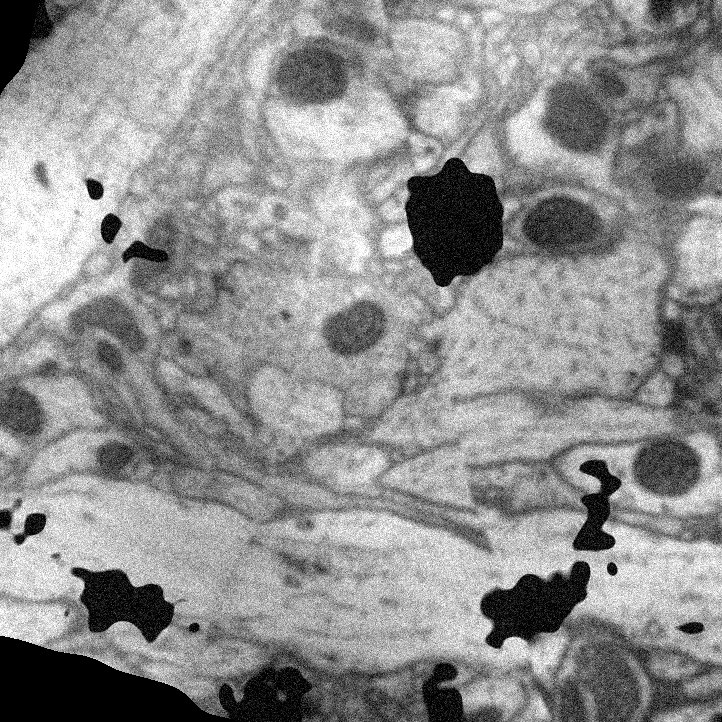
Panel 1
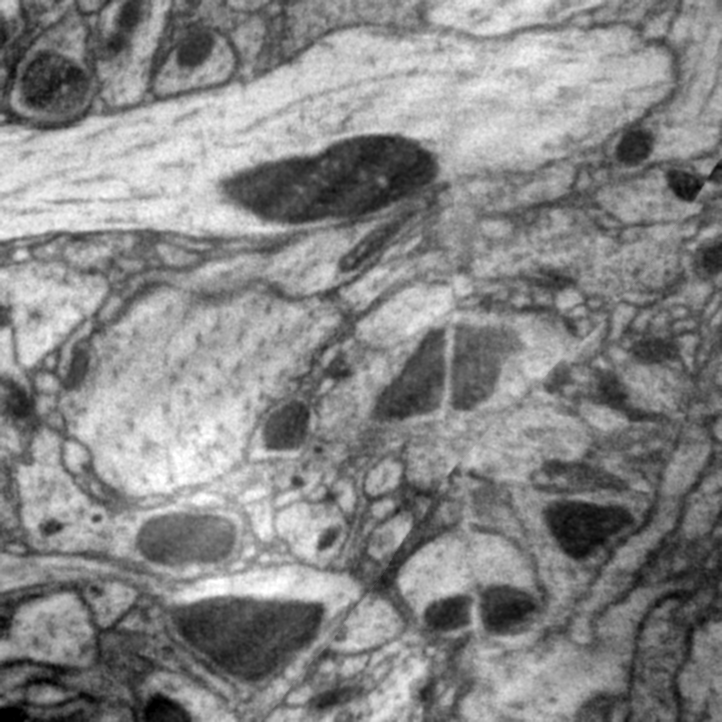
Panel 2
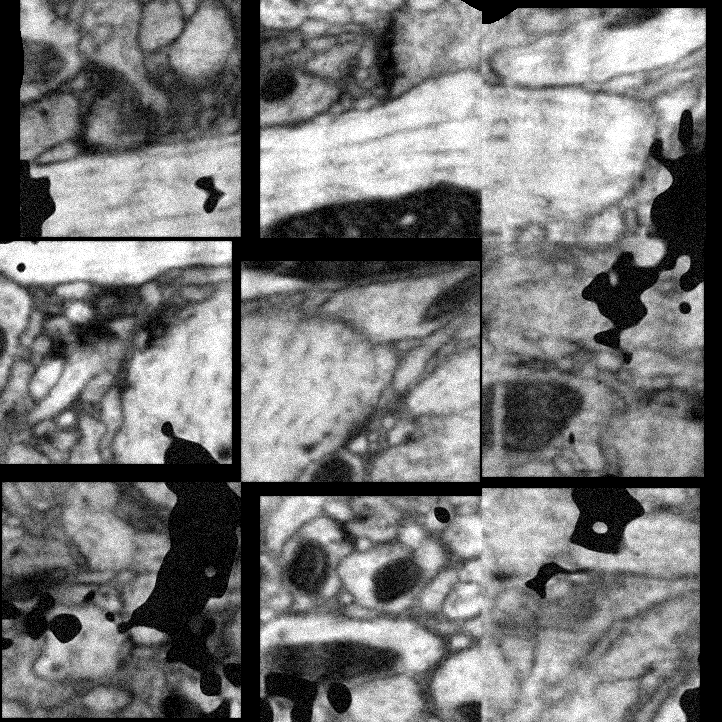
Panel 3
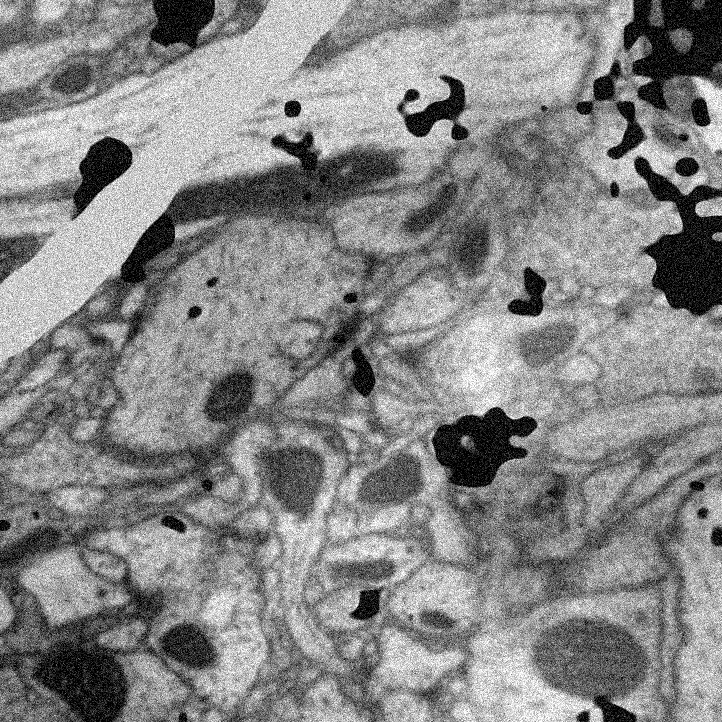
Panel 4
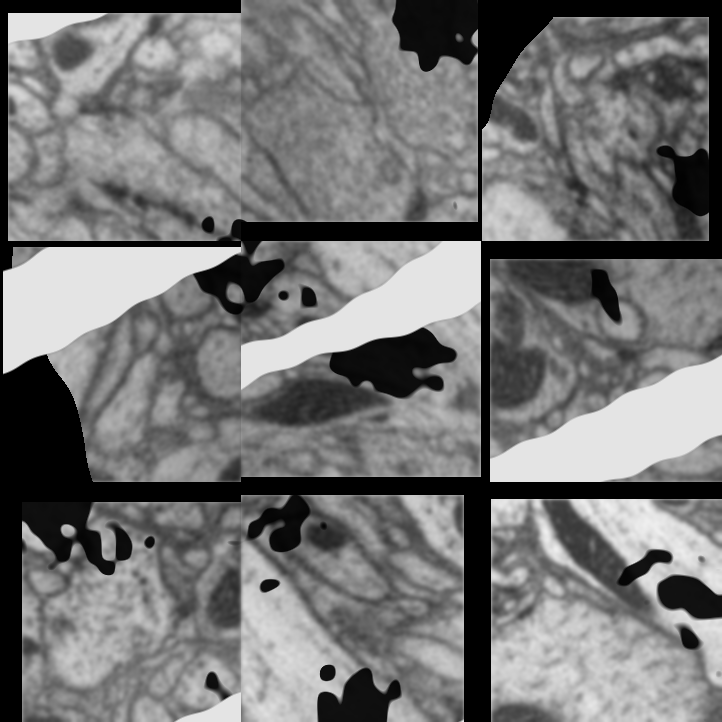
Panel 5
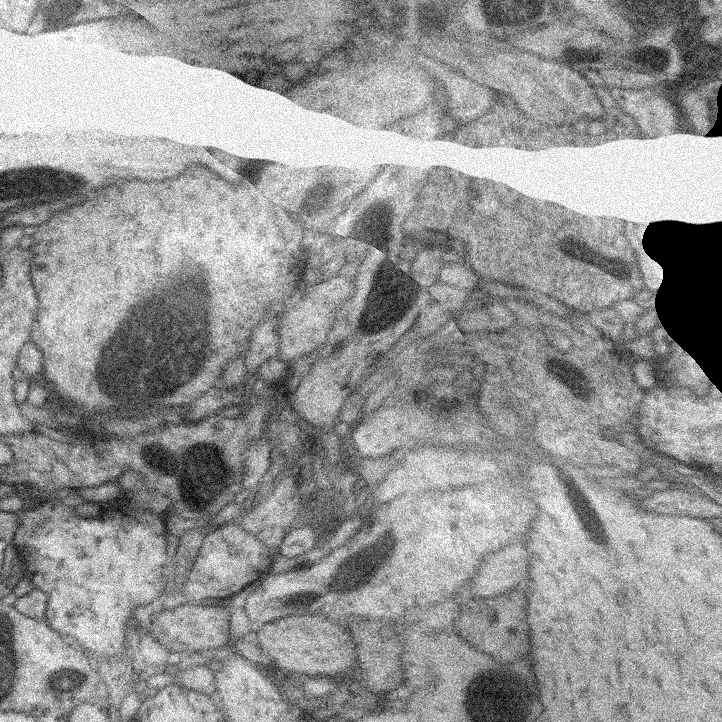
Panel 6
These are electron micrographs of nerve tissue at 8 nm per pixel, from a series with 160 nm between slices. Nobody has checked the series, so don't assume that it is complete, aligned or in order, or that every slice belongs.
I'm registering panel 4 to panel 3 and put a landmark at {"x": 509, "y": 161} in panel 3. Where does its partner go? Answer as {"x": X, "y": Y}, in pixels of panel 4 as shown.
{"x": 472, "y": 88}

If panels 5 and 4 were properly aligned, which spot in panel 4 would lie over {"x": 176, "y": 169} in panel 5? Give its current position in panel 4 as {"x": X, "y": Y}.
{"x": 554, "y": 475}

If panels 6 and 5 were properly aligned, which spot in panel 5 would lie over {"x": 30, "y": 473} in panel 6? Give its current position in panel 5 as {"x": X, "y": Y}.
{"x": 639, "y": 230}

